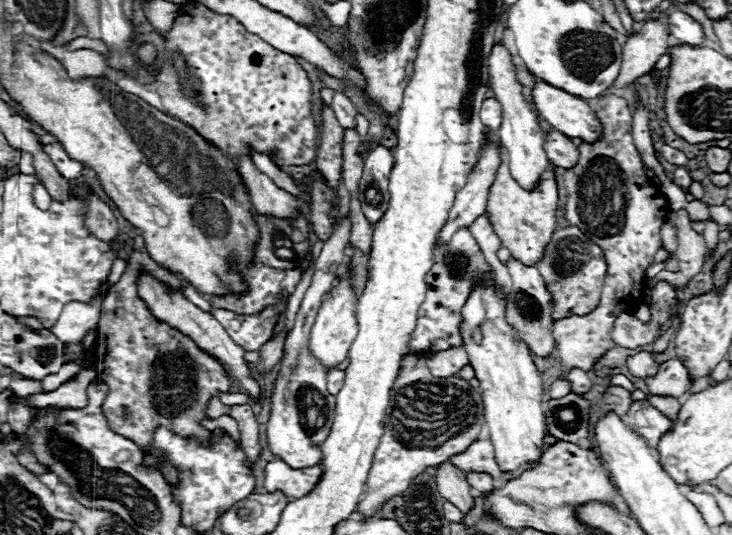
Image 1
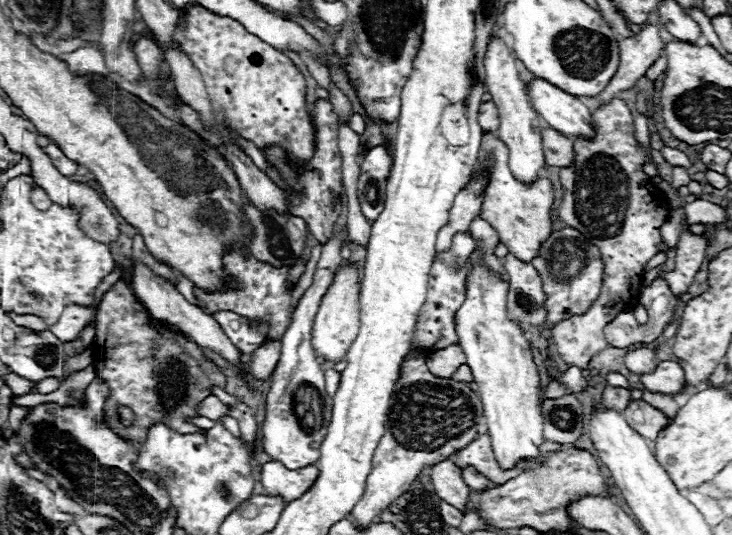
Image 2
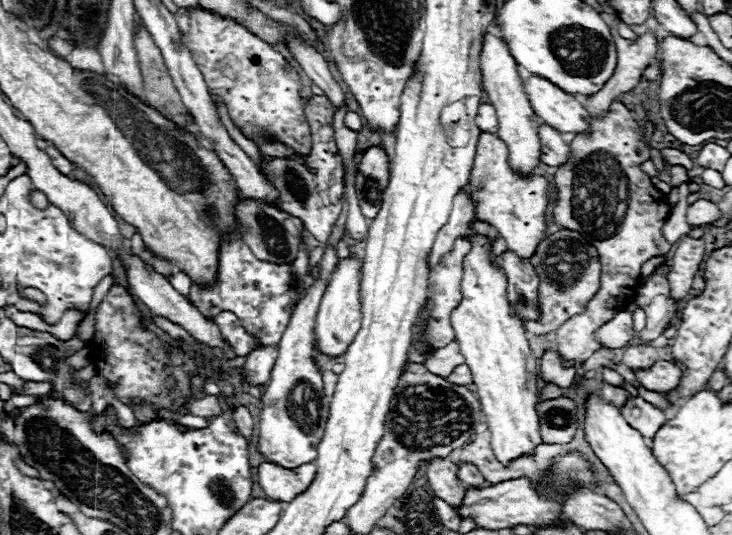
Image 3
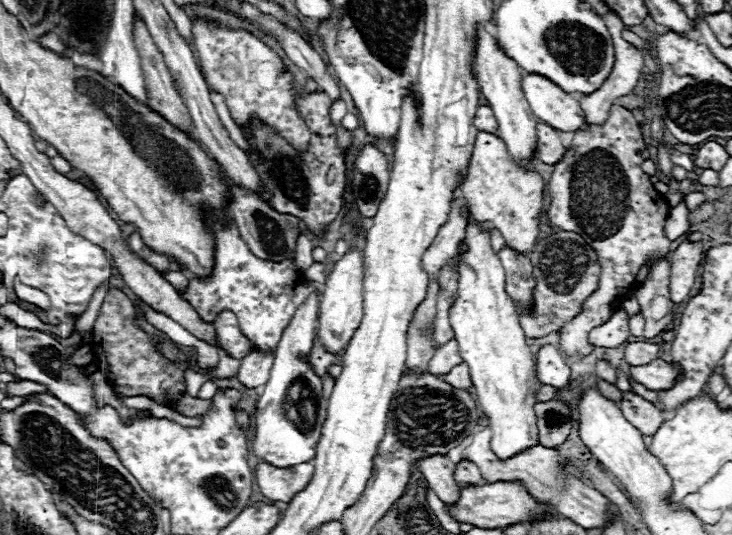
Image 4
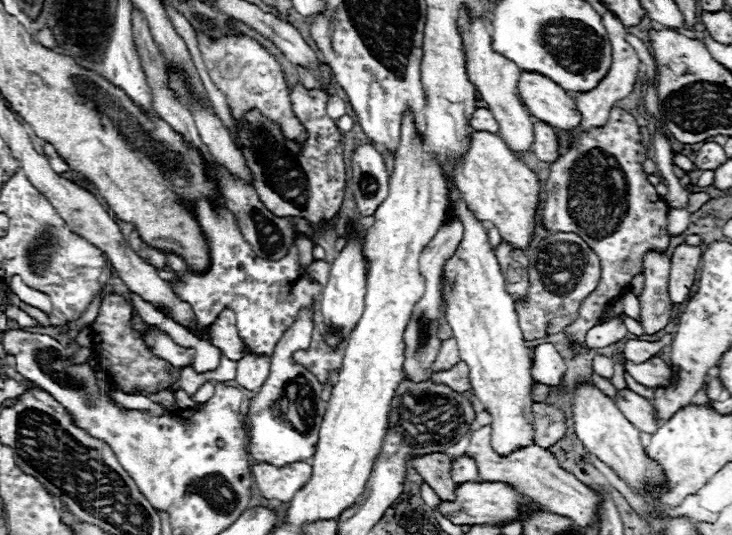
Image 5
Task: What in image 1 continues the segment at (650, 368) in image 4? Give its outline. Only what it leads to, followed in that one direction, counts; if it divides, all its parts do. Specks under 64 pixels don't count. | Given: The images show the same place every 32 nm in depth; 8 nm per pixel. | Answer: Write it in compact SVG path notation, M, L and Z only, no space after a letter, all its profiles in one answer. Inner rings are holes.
M674 358L664 364L660 364L658 374L654 378L646 378L648 390L656 396L672 396L680 398L692 388L692 378L688 374L688 368L682 364L682 360Z

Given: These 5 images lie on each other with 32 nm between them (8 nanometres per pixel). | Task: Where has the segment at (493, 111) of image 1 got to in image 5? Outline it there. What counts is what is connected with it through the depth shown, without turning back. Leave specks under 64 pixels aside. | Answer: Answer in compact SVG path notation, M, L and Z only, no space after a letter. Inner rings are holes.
M478 108L470 120L470 126L474 130L486 130L490 134L496 134L498 132L498 122L494 120L492 112L488 108Z

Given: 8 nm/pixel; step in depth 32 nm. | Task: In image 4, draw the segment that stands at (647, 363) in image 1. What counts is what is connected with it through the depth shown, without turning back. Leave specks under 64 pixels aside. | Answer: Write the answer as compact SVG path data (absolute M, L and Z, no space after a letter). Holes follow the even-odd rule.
M628 342L626 344L626 364L628 366L644 366L658 358L658 346L649 342Z

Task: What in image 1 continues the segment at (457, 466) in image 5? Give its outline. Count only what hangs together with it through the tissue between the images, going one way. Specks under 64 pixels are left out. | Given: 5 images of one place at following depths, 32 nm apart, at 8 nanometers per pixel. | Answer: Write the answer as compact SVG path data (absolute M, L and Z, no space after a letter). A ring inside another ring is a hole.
M470 472L470 474L466 474L466 480L468 480L468 484L470 484L474 490L478 490L478 492L482 492L482 494L488 494L488 492L494 490L494 480L492 480L490 474Z

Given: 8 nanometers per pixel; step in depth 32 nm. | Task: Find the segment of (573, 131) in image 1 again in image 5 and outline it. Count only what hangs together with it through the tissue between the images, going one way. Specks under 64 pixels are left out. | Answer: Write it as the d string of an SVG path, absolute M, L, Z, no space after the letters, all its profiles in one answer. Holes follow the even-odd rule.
M522 72L518 90L530 114L538 120L544 120L552 128L560 130L574 130L580 126L582 116L574 98L550 78L536 72Z

